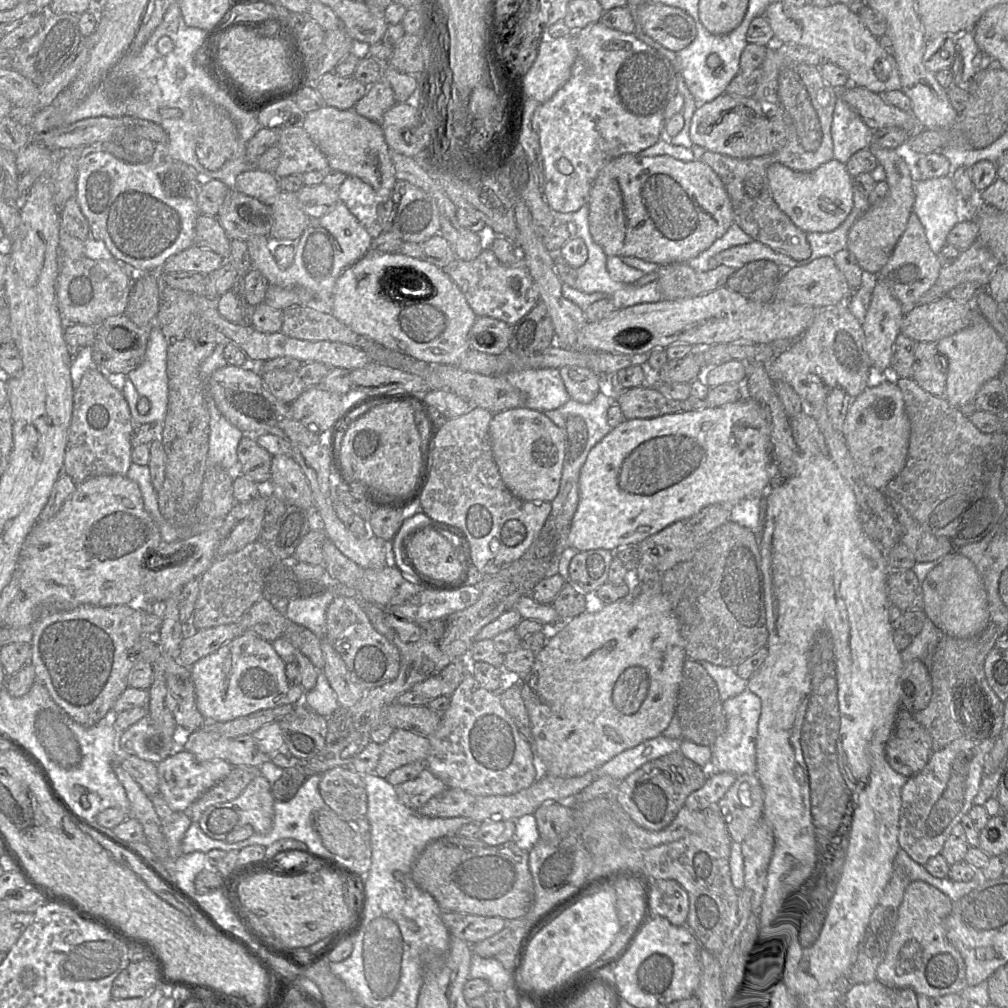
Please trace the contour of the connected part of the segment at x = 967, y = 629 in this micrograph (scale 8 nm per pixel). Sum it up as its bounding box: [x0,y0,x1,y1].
[921,550,989,639]

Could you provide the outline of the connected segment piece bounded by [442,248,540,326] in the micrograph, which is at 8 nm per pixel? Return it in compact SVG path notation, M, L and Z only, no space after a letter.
M489 248L483 249L474 260L456 258L442 269L459 286L477 316L493 317L514 326L540 302L537 287L526 266L505 266Z

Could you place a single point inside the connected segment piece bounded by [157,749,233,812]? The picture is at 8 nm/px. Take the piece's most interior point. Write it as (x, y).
(183, 779)

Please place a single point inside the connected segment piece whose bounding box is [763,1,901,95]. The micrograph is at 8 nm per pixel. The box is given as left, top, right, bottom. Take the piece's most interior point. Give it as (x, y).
(835, 32)

